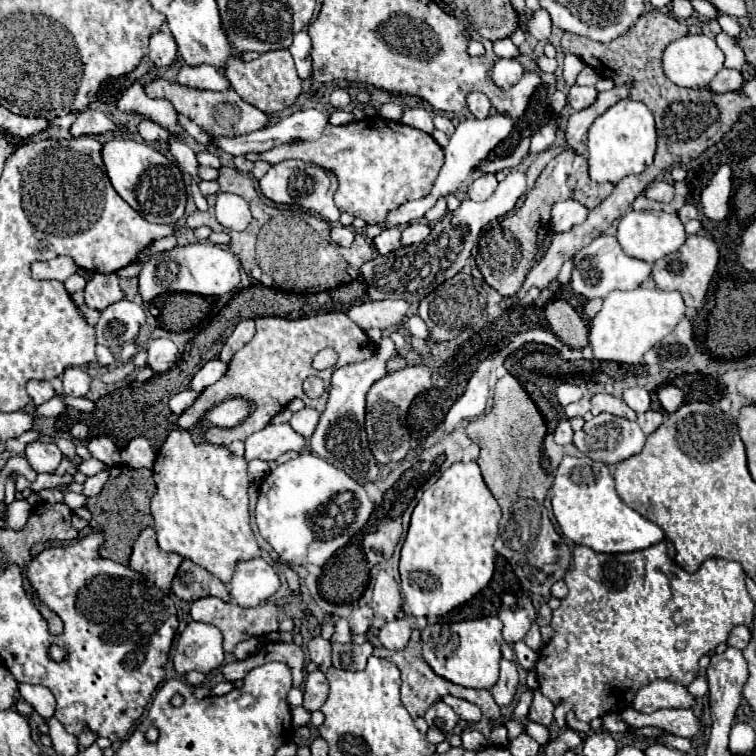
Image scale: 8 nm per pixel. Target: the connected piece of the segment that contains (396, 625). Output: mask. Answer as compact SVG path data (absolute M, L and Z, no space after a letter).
M396 618L392 622L386 622L380 632L378 640L388 650L402 650L410 640L410 626L404 618Z

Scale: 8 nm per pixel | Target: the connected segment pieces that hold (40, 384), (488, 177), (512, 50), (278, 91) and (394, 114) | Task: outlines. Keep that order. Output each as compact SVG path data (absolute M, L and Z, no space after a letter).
M30 380L26 384L26 390L28 390L28 394L36 406L48 402L56 394L54 388L50 386L50 382L44 382L44 380Z
M482 174L468 186L468 196L476 202L488 200L494 194L496 186L498 186L498 180L494 174Z
M502 38L502 40L496 40L494 42L494 52L496 56L500 58L518 58L522 52L518 50L518 46L512 44L510 38Z
M274 50L274 52L266 52L262 54L258 60L252 62L244 62L238 56L228 58L226 68L224 68L226 78L230 80L232 88L240 94L242 100L246 100L248 104L260 108L266 114L274 114L284 110L286 106L294 104L302 86L300 86L300 78L296 74L292 56L288 54L288 50Z
M388 102L380 108L380 116L384 116L386 120L394 120L398 122L400 116L402 116L402 106L400 104L394 104L394 102Z

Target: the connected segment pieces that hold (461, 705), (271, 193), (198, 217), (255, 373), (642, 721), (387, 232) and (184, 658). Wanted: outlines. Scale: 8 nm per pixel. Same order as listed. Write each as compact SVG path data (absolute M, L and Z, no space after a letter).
M446 696L444 702L446 702L448 706L452 706L452 710L454 710L462 720L466 720L466 722L478 722L478 720L482 718L480 708L474 706L472 702L468 702L468 700L454 698L454 696Z
M284 160L274 164L264 178L260 178L260 192L276 204L298 204L308 210L314 210L328 222L336 222L340 218L340 210L334 204L334 192L338 188L336 176L316 164L302 160Z
M216 194L208 196L208 210L206 212L192 212L188 218L186 218L186 226L188 228L198 228L198 226L210 226L212 230L220 230L220 222L214 218L214 202L216 202Z
M328 312L328 314L318 314L318 316L310 316L310 318L298 318L298 320L284 320L278 316L270 316L270 318L256 318L256 334L252 338L252 342L248 342L242 350L238 350L230 364L228 364L228 372L212 386L208 386L198 398L196 402L182 412L182 416L178 418L178 426L184 430L192 430L196 426L202 424L204 414L234 396L246 398L254 404L254 410L250 412L250 416L234 426L234 428L216 428L216 426L202 426L206 432L206 440L212 444L220 444L220 446L228 446L234 440L246 440L250 434L262 430L264 426L268 426L268 422L282 412L290 400L294 398L302 398L306 402L306 406L318 410L320 414L324 412L328 394L310 400L304 392L302 392L302 382L308 376L320 376L326 382L326 390L330 386L330 376L334 372L334 368L330 370L314 370L312 368L312 358L316 356L316 352L324 350L324 348L334 348L338 352L338 362L336 368L352 364L352 362L362 362L372 358L372 354L376 354L376 346L374 342L366 336L366 332L356 326L344 312Z
M628 708L622 712L622 718L636 728L656 726L668 734L684 736L684 738L694 738L700 732L700 722L694 716L694 712L688 708L678 708L678 710L666 708L666 710L656 710L652 714L644 714L636 712L634 708Z
M390 226L390 228L384 228L376 238L374 238L374 246L380 254L388 254L392 250L398 250L400 248L400 228L396 226Z
M190 622L180 634L174 650L174 668L180 676L198 670L208 674L224 662L222 634L216 626L204 622Z

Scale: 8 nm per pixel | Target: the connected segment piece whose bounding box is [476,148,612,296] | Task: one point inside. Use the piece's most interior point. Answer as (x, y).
(504, 262)

